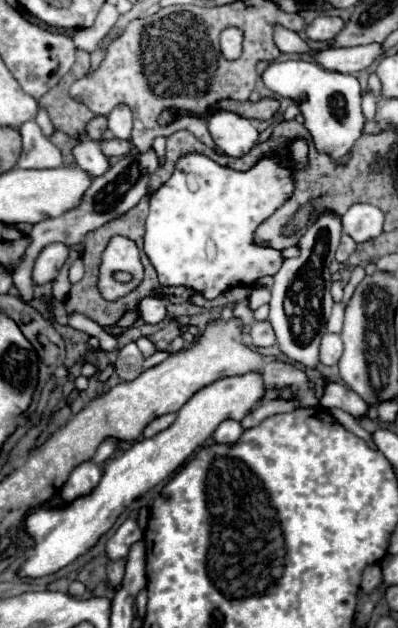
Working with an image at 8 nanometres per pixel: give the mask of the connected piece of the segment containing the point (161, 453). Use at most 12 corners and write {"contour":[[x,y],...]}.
{"contour":[[259,372],[219,378],[153,438],[107,464],[89,496],[25,518],[17,574],[71,564],[223,420],[261,404]]}

